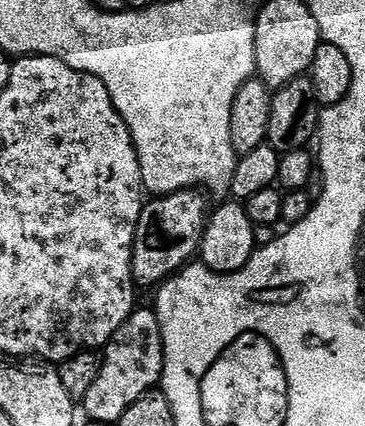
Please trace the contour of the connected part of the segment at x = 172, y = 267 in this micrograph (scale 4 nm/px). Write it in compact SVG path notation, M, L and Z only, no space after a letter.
M201 190L178 191L175 195L151 198L143 206L136 221L134 248L132 249L132 273L139 288L157 288L172 275L178 274L190 259L199 254L202 234L208 218L207 196Z

